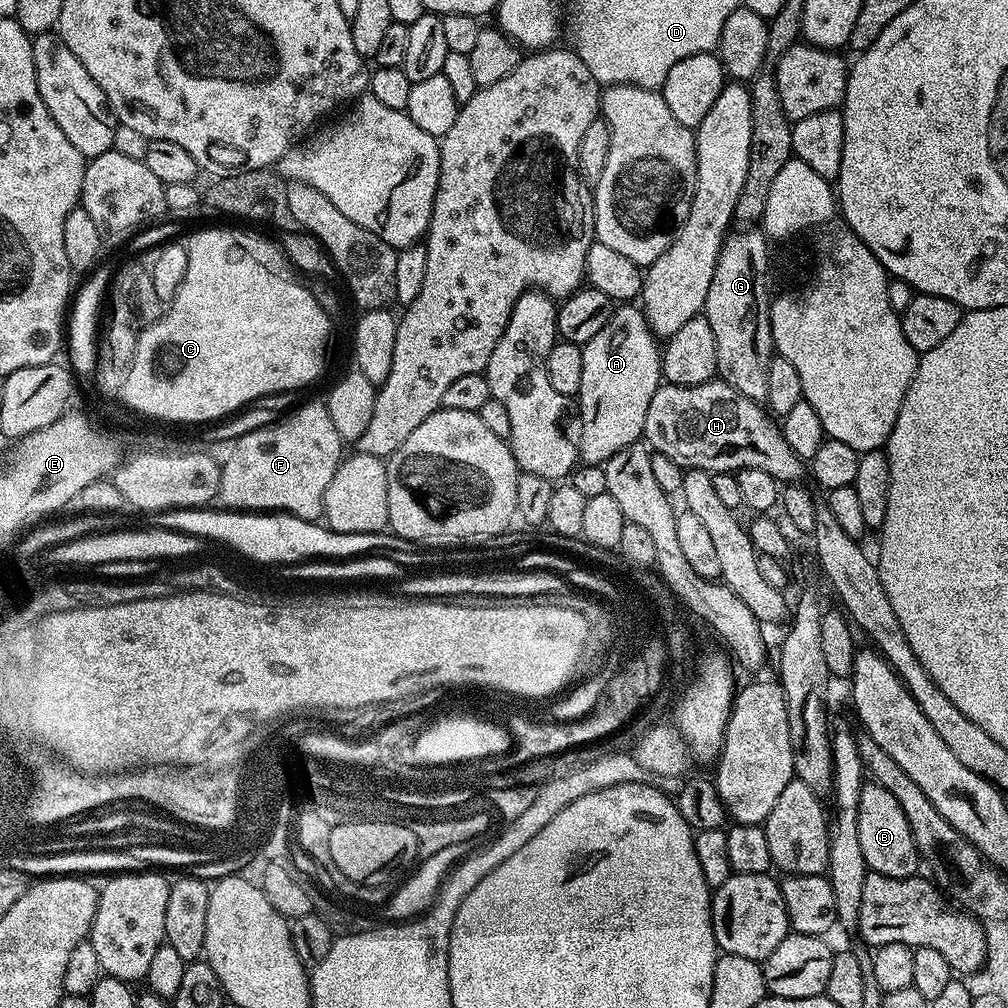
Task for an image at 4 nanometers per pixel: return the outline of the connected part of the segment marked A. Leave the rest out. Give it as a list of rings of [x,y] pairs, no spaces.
[[[632,302],[621,303],[608,324],[582,347],[582,386],[578,393],[580,460],[603,465],[618,450],[643,437],[650,398],[662,383],[662,348],[643,311]]]

